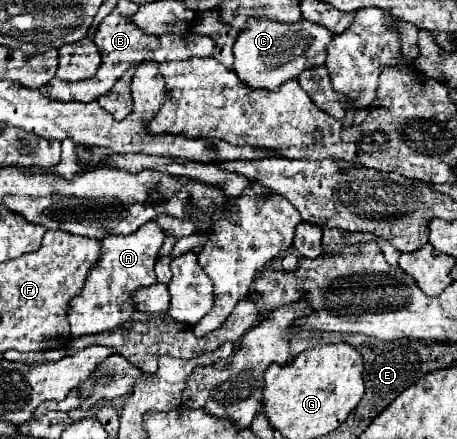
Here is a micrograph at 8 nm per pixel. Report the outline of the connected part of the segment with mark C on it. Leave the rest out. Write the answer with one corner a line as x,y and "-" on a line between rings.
250,19
240,31
234,43
234,65
232,71
242,83
252,89
276,91
288,79
298,77
304,69
324,65
326,45
332,41
332,33
322,25
300,19
296,23
276,23
266,19

